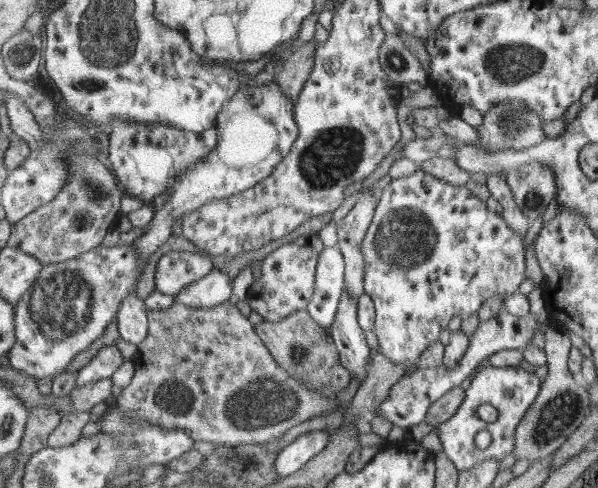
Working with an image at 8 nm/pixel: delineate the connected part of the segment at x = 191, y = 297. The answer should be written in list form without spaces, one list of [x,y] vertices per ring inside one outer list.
[[[214,270],[207,277],[192,284],[189,289],[175,298],[175,301],[189,307],[212,308],[233,300],[233,281],[226,272]]]

